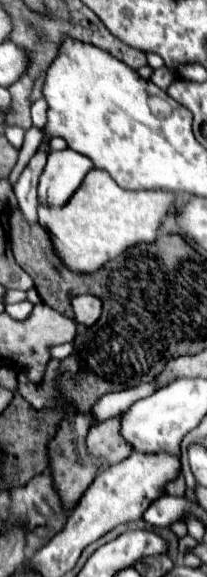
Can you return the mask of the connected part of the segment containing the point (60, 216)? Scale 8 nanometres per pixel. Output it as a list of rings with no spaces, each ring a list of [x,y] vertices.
[[[92,168],[82,186],[62,208],[38,206],[42,228],[50,232],[54,254],[72,272],[96,272],[108,260],[118,258],[126,248],[140,242],[154,242],[160,220],[174,204],[174,192],[168,190],[124,190],[106,170]]]

